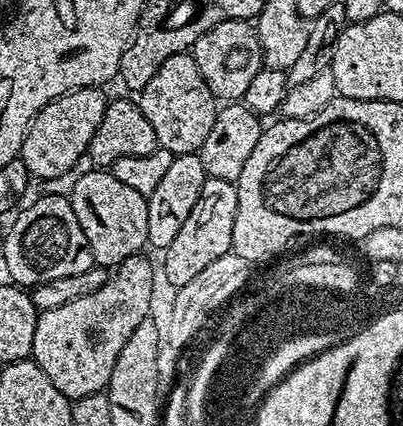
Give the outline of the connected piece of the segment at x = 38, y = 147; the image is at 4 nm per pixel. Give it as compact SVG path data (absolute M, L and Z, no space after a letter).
M78 87L75 91L66 91L56 97L31 121L30 128L22 142L20 157L35 180L58 179L66 175L81 159L84 159L92 133L104 117L108 102L102 87Z

